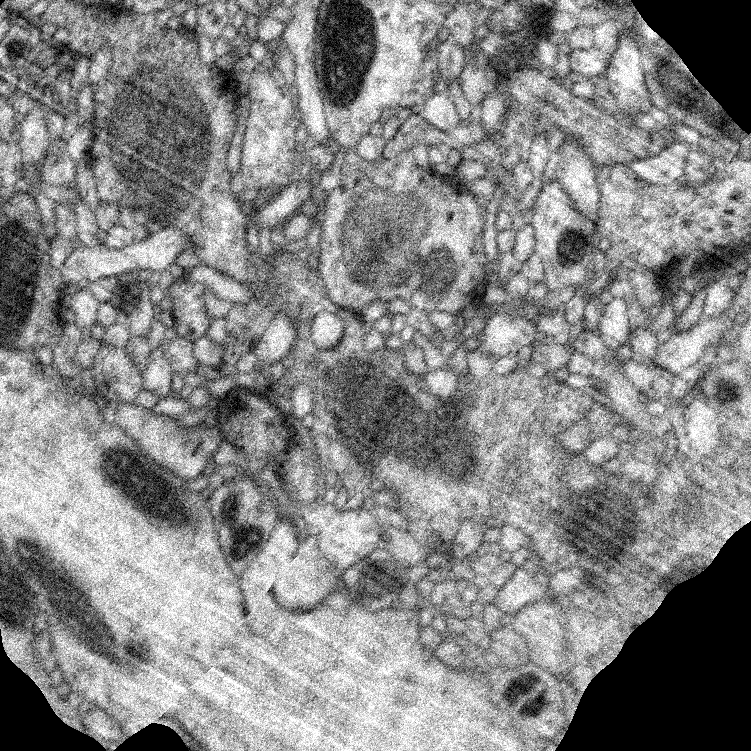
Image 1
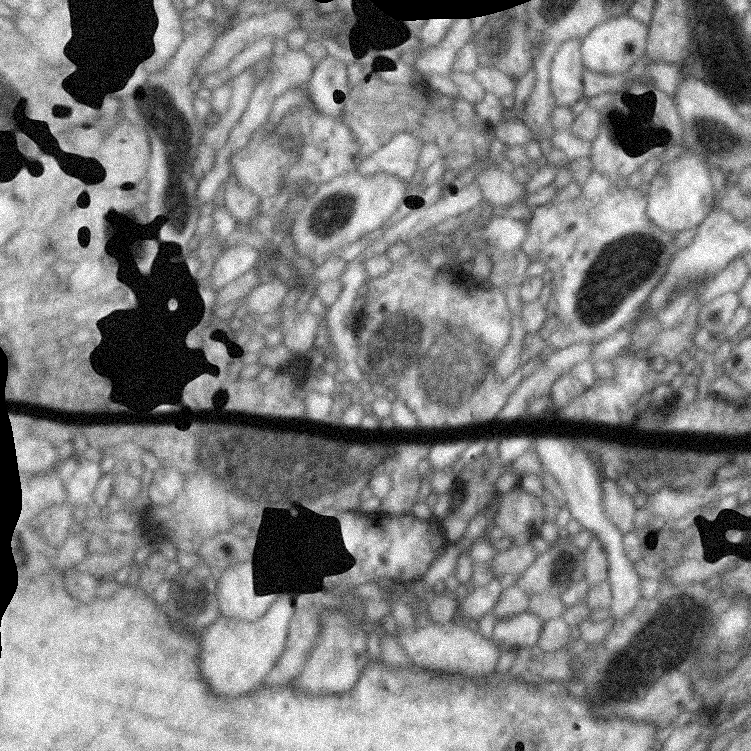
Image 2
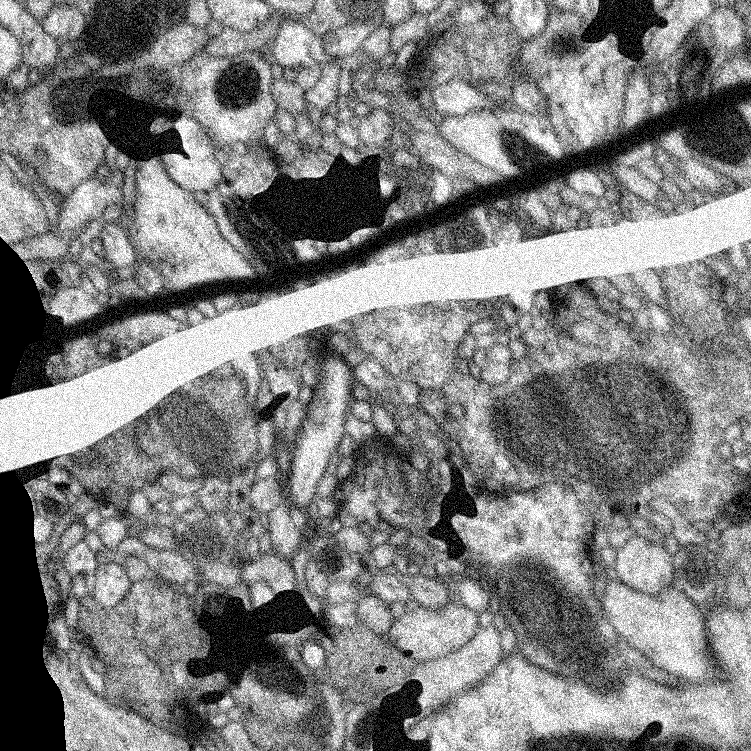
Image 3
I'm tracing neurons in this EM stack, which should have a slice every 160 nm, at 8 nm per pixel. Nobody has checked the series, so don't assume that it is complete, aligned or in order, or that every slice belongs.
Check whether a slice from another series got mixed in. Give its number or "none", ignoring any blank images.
none

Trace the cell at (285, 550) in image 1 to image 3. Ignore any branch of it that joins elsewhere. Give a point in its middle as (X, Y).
(666, 629)

